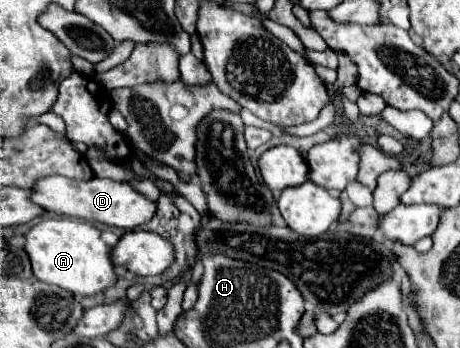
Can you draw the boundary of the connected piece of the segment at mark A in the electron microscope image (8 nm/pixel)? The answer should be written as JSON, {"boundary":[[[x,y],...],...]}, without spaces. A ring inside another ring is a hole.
{"boundary":[[[68,218],[42,220],[24,234],[24,250],[30,258],[32,272],[38,280],[60,286],[68,292],[80,292],[82,296],[94,296],[114,284],[114,266],[110,262],[110,246],[100,240],[100,230],[86,222]]]}

